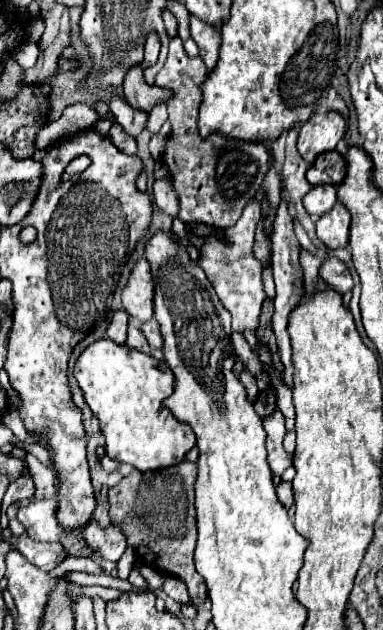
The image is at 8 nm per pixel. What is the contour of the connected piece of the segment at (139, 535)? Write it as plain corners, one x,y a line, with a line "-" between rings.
184,460
178,466
138,472
132,470
126,478
110,488
110,520
118,522
126,540
132,548
140,552
140,562
186,582
190,598
194,604
208,600
206,584
194,566
194,546
196,546
196,510
194,510
194,482
196,464

